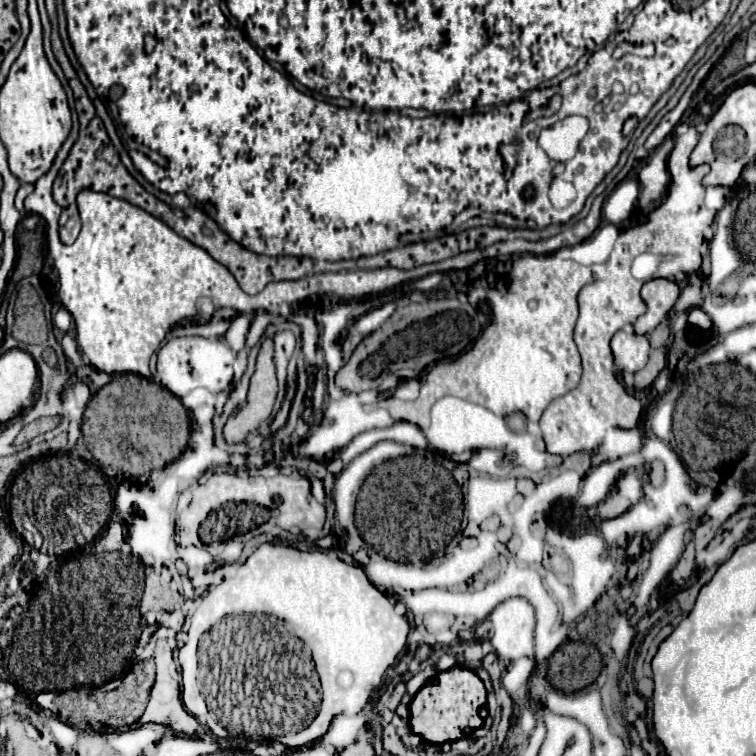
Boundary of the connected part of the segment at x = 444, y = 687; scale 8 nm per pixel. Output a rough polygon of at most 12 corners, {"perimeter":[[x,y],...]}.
{"perimeter":[[456,665],[410,703],[410,727],[430,743],[482,725],[482,679]]}

